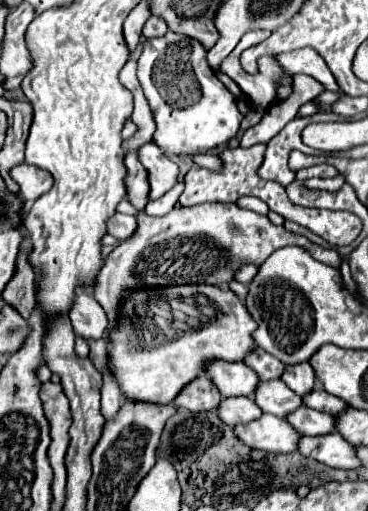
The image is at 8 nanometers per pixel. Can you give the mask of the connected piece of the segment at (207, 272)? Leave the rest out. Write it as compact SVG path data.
M201 203L195 207L175 207L171 213L163 215L163 217L149 217L143 211L137 215L137 231L135 237L121 241L121 245L117 245L105 259L105 265L99 273L99 287L95 287L93 297L99 301L99 305L105 309L107 319L109 319L109 327L107 331L113 331L119 325L119 309L125 301L125 297L133 291L141 291L141 289L155 289L155 287L167 287L167 285L217 285L217 287L227 287L233 279L235 273L247 265L261 265L275 249L287 247L287 245L297 245L307 249L317 261L325 263L325 265L333 265L333 267L341 267L343 257L333 251L333 249L323 249L315 243L311 243L307 237L303 235L295 235L289 233L285 227L273 225L267 215L257 215L253 211L241 209L235 203Z

